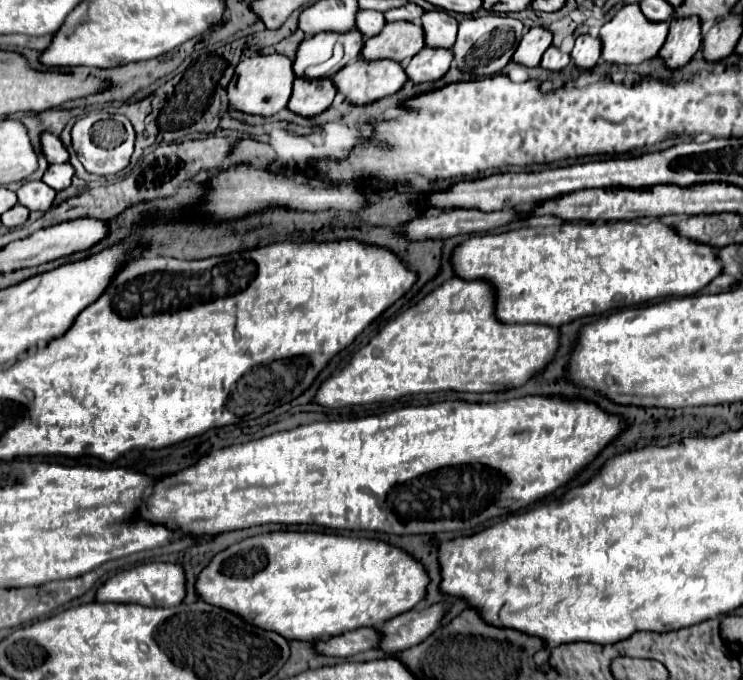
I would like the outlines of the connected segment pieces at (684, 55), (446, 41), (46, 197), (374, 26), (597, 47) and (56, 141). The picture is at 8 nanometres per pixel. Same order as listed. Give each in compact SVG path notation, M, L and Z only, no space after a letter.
M677 17L671 19L671 31L667 43L661 47L659 57L665 59L667 67L677 69L683 67L701 47L703 33L699 17Z
M443 9L425 11L421 21L423 21L427 47L453 47L455 45L459 21L451 13Z
M27 181L19 187L17 199L29 211L43 211L45 203L51 209L51 205L55 201L55 191L49 185L45 185L43 181Z
M365 9L365 11L359 11L359 15L357 15L357 27L359 27L359 31L363 33L365 39L375 37L377 33L381 33L385 23L387 23L385 15L379 13L379 11Z
M579 35L577 41L575 41L575 47L571 51L571 61L579 67L585 67L585 69L591 69L597 65L599 57L601 57L601 51L603 51L603 43L599 37L593 37L593 35Z
M47 133L41 137L41 143L43 143L43 153L49 163L69 163L69 151L65 149L59 137Z

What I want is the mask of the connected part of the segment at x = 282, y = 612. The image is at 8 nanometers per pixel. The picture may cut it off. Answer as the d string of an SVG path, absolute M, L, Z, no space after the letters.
M273 531L249 537L217 553L195 583L203 601L227 607L229 611L243 615L249 623L253 621L257 627L279 631L279 635L287 639L301 641L335 637L359 627L379 627L387 619L421 603L427 595L427 585L427 569L405 549L381 539L345 537L319 531Z

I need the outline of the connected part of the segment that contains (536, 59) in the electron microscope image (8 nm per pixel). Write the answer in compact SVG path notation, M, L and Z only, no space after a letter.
M531 27L523 35L523 39L521 39L521 43L513 55L513 61L521 63L525 67L537 67L541 63L543 53L551 47L551 43L553 43L553 33L549 29Z

